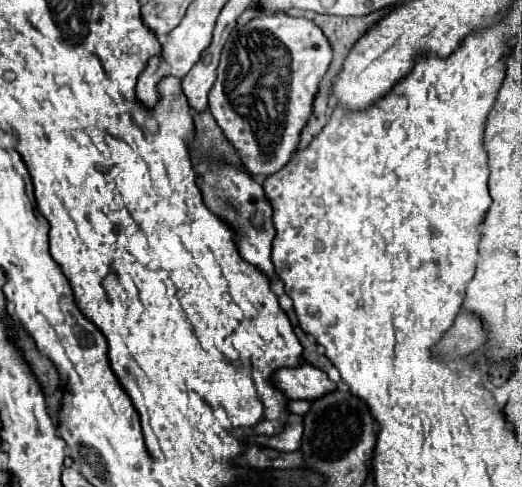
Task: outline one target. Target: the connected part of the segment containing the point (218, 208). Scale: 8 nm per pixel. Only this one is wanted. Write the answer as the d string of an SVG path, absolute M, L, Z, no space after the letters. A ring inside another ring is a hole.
M220 164L220 166L212 166L206 174L202 174L198 180L198 186L204 192L206 206L236 228L242 258L250 260L254 266L258 266L264 274L268 274L272 278L274 264L272 264L270 254L272 254L274 226L272 226L272 208L264 194L262 184L256 182L248 172L238 170L236 166ZM218 168L220 168L220 172L218 172Z

